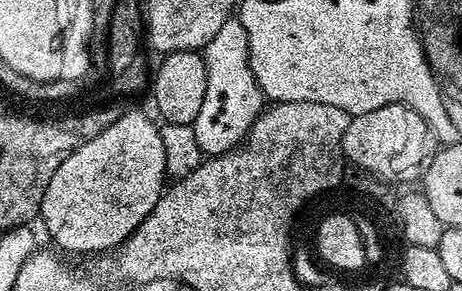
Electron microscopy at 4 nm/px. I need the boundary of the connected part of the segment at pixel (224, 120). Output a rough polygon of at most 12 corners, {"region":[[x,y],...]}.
{"region":[[228,19],[202,54],[191,126],[203,154],[244,141],[266,100],[249,37]]}

